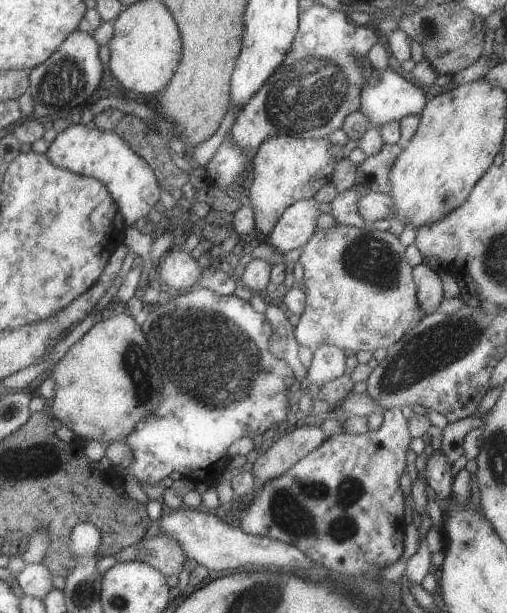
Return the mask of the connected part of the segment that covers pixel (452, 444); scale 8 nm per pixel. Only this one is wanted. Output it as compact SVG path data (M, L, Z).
M489 411L481 417L471 415L454 423L447 423L442 429L440 449L450 461L450 465L463 454L463 439L465 435L472 429L482 428L485 425L487 415L489 415Z

